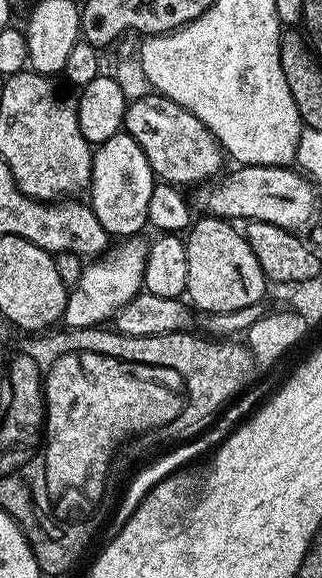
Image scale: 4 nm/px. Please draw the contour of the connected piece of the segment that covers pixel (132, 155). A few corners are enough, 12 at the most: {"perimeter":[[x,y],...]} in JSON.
{"perimeter":[[126,131],[92,153],[90,203],[112,238],[148,224],[154,173]]}

